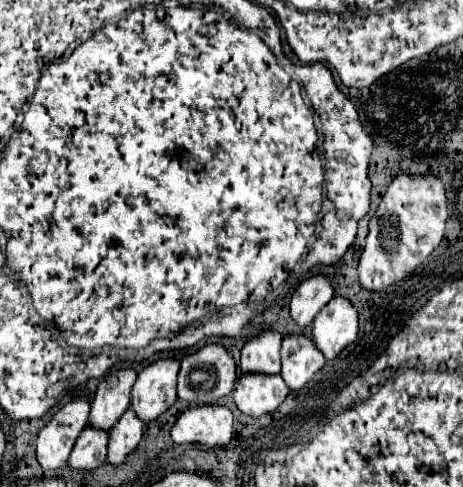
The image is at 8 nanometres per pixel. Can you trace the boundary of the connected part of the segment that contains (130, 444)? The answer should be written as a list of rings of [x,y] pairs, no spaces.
[[[131,409],[119,419],[119,423],[109,433],[109,453],[107,461],[113,467],[119,467],[127,461],[127,457],[137,449],[143,437],[143,423],[135,417]]]

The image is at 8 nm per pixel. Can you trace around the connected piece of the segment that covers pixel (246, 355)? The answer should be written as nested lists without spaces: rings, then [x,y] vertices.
[[[263,333],[251,339],[241,349],[241,373],[267,373],[275,375],[281,371],[279,359],[281,335],[279,333]]]

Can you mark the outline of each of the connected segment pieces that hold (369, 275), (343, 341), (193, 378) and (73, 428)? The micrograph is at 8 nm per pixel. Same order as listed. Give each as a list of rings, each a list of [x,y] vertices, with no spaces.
[[[397,175],[375,215],[369,221],[369,235],[359,259],[359,283],[367,291],[383,291],[389,285],[409,279],[415,269],[439,247],[447,221],[447,197],[443,181],[433,175]]]
[[[333,297],[315,317],[311,333],[323,357],[333,361],[347,345],[353,345],[359,335],[355,307],[343,297]]]
[[[205,345],[203,349],[187,355],[181,359],[181,371],[179,371],[179,383],[177,383],[177,397],[189,405],[217,405],[223,397],[227,397],[233,391],[237,367],[233,357],[223,345]]]
[[[77,399],[61,407],[51,423],[41,429],[37,437],[37,461],[43,471],[61,471],[67,467],[69,453],[79,433],[87,427],[87,417],[89,401]]]

